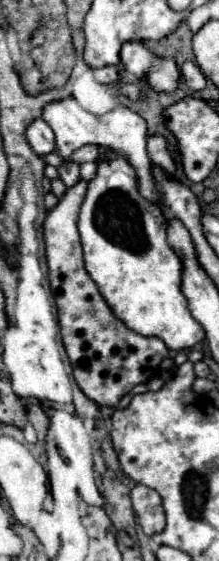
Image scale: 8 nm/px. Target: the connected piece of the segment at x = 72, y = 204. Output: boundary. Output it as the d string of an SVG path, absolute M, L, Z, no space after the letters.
M86 181L70 187L60 203L48 211L44 221L44 241L46 259L50 271L50 287L54 291L60 333L70 357L74 379L82 393L98 405L116 407L120 397L130 393L138 383L146 383L158 373L164 357L168 357L168 347L158 337L144 337L128 329L120 319L114 317L112 309L106 305L92 277L84 269L82 245L78 235L78 213L86 197Z

